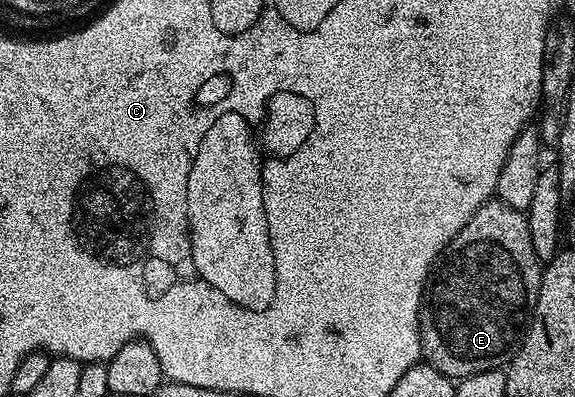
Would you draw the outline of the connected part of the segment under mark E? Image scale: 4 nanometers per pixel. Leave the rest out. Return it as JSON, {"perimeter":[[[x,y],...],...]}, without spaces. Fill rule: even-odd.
{"perimeter":[[[496,198],[481,205],[479,210],[475,210],[467,226],[463,226],[463,230],[455,234],[455,238],[448,244],[445,251],[438,256],[437,263],[433,265],[433,271],[429,273],[429,279],[425,282],[425,292],[421,296],[421,355],[424,363],[430,364],[435,370],[439,370],[444,376],[450,378],[464,378],[492,368],[504,369],[508,366],[514,354],[521,349],[521,343],[525,341],[525,329],[529,326],[533,307],[537,301],[542,271],[542,261],[537,259],[535,246],[531,246],[531,232],[527,226],[526,213],[515,210]]]}

